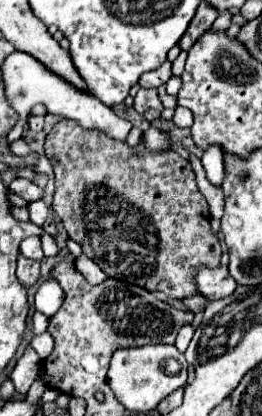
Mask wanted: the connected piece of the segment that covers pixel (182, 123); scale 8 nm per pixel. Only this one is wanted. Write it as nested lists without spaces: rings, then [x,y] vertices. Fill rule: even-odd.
[[[176,106],[176,112],[174,112],[174,118],[172,122],[180,128],[190,128],[192,126],[192,112],[188,108],[182,108],[182,106]]]

